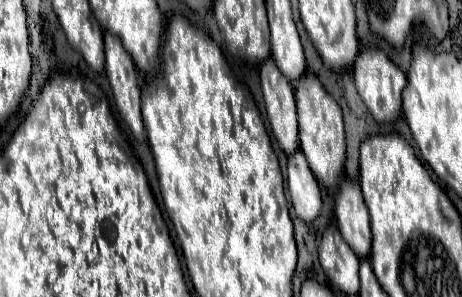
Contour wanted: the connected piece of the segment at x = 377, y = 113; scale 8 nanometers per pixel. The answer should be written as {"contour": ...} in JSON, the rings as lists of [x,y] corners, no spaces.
{"contour":[[[361,46],[359,56],[353,62],[351,74],[361,100],[365,102],[365,106],[377,122],[393,122],[401,114],[401,92],[407,84],[407,76],[397,64],[389,60],[389,56],[383,50],[371,50],[367,46]]]}

